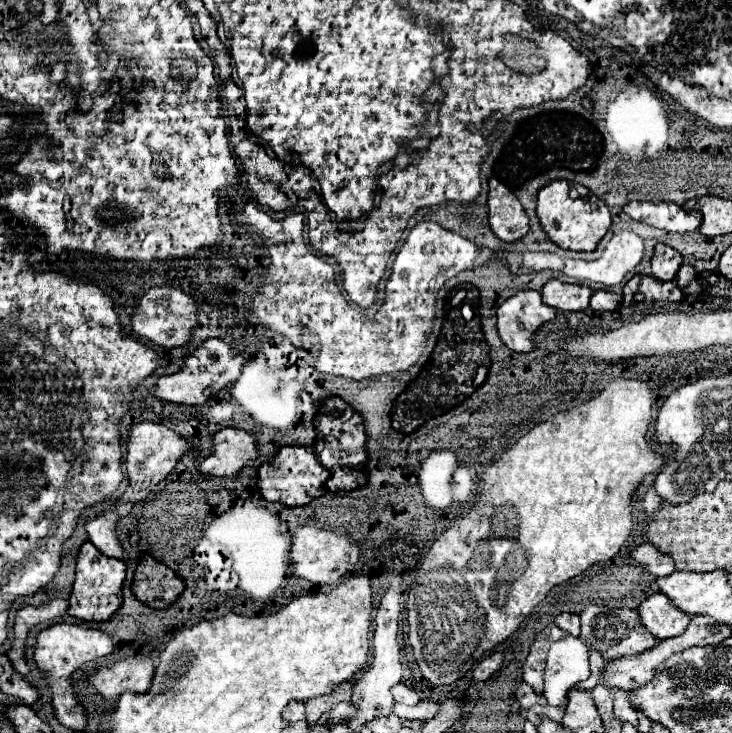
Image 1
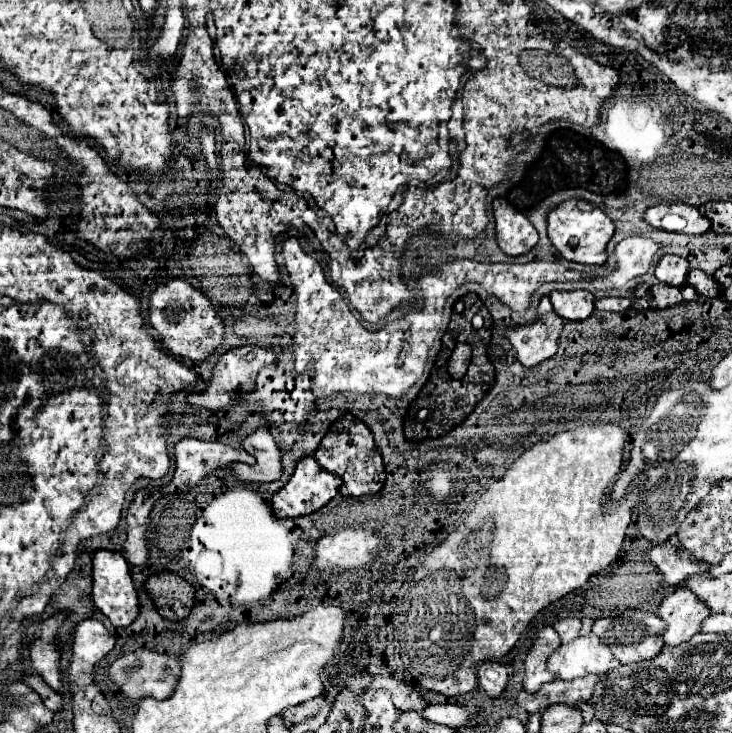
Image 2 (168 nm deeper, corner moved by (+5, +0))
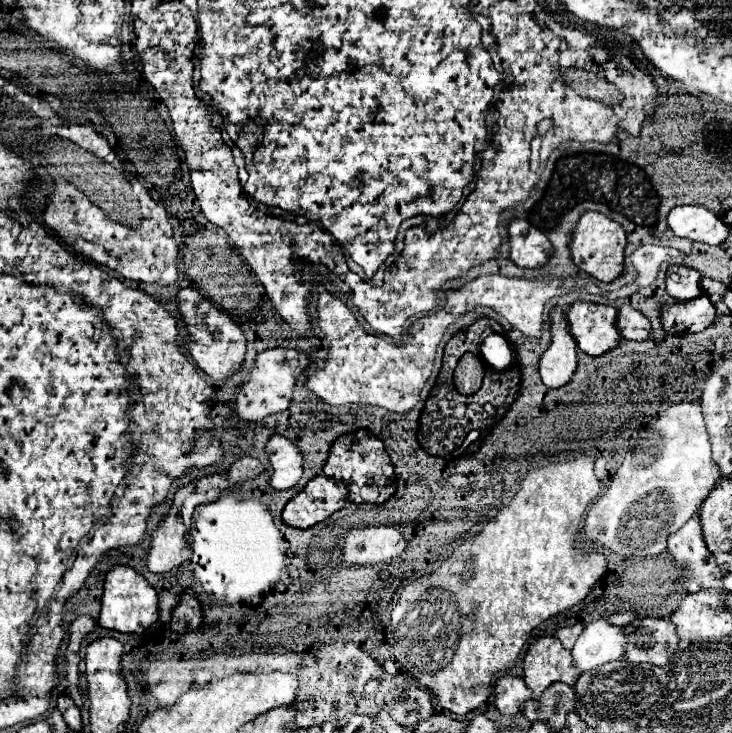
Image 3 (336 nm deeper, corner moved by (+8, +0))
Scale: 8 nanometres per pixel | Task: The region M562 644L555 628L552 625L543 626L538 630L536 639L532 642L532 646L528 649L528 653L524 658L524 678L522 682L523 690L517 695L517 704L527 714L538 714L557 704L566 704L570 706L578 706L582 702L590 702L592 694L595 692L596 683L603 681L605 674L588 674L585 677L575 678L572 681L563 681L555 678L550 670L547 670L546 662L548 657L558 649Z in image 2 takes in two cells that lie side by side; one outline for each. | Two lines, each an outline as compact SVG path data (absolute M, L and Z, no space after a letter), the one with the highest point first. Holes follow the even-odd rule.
M552 625L543 626L538 630L536 639L528 649L524 658L524 678L522 687L527 693L535 693L547 682L555 680L550 670L547 670L548 657L562 644L555 628Z
M588 674L572 681L555 678L543 684L535 693L519 691L517 704L527 711L527 714L538 714L557 704L578 706L582 702L590 702L596 683L603 681L604 677L605 674Z

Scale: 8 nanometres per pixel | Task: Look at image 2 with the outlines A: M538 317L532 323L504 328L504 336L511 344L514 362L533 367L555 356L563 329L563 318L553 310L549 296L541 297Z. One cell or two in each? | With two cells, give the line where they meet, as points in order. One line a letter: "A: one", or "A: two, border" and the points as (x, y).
A: one

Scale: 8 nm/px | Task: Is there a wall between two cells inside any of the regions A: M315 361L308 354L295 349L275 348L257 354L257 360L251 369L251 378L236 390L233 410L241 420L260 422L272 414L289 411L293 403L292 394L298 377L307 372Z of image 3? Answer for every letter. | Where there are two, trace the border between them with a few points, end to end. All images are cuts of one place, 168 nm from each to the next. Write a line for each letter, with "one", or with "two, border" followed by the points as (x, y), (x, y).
A: one

